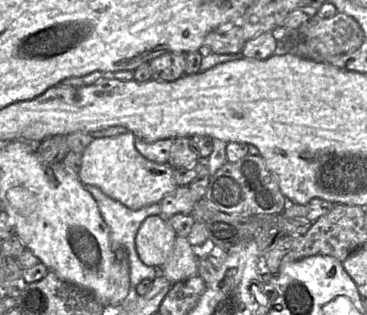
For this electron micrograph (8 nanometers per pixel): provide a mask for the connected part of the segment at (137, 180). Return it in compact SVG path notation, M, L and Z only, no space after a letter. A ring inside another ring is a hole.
M127 131L114 137L94 138L82 153L81 168L77 173L82 184L100 188L132 210L159 203L178 187L173 176L174 168L145 158L135 148L135 137Z

